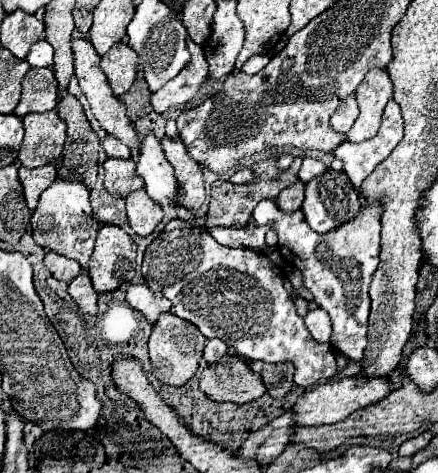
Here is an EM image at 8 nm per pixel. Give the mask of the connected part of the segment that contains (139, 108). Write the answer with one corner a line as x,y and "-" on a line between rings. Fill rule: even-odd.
137,72
133,86
119,98
119,100
125,104
125,108
127,108
127,118
129,118
131,122
135,122
135,120
147,116
147,114
153,110
153,108
149,106
149,96
151,96
151,92
149,92
149,88
145,86
145,76
143,76
141,72

